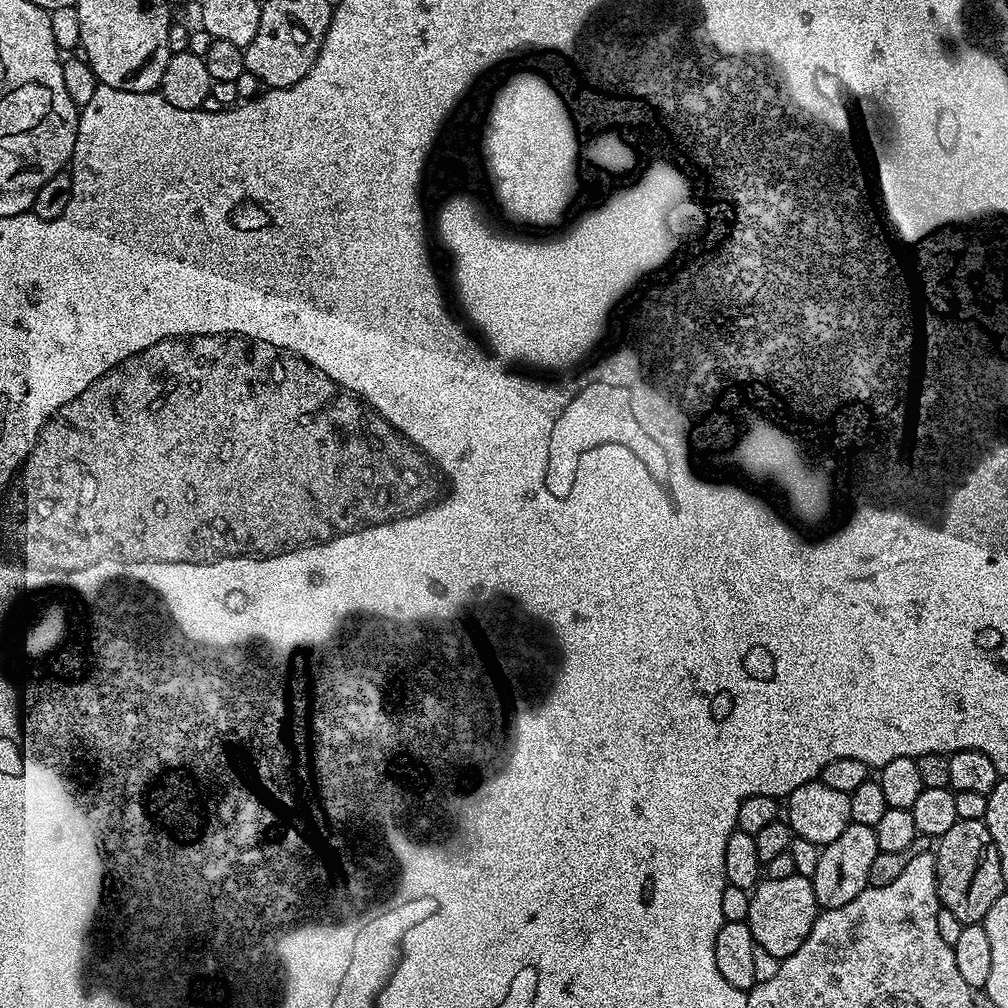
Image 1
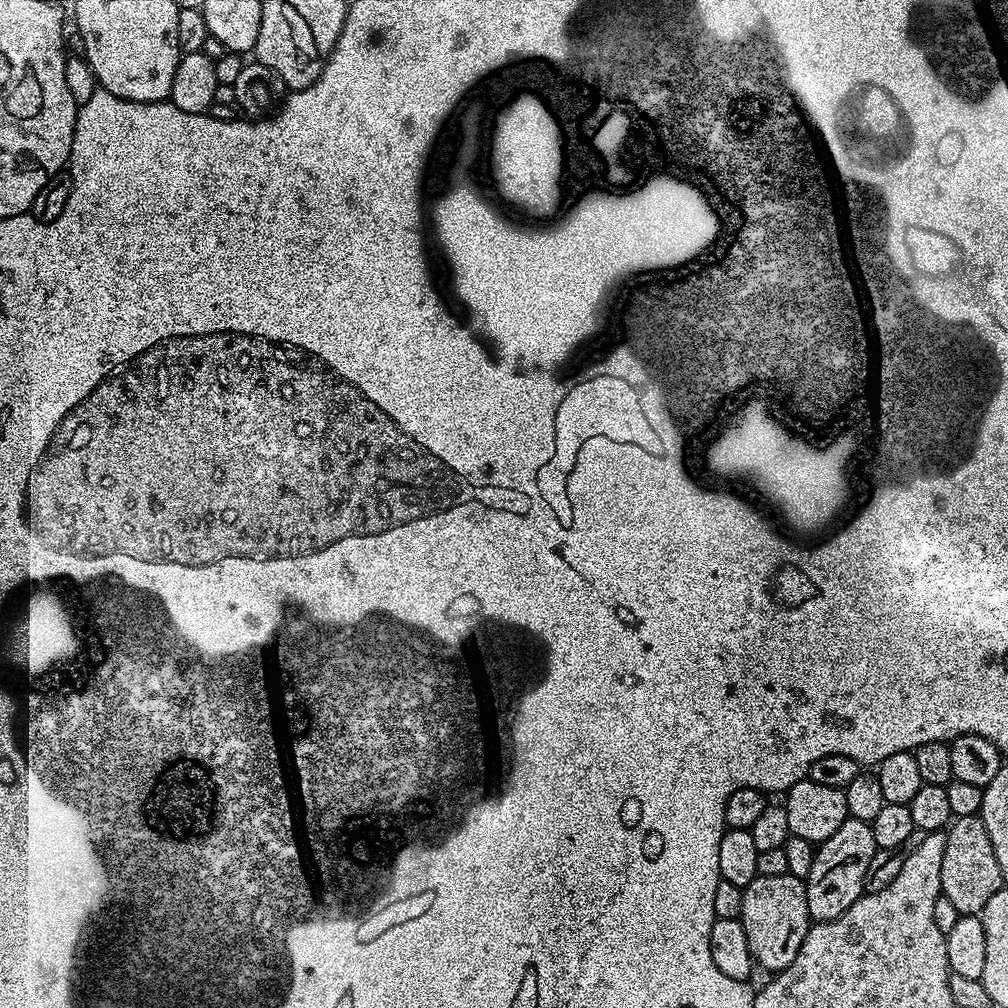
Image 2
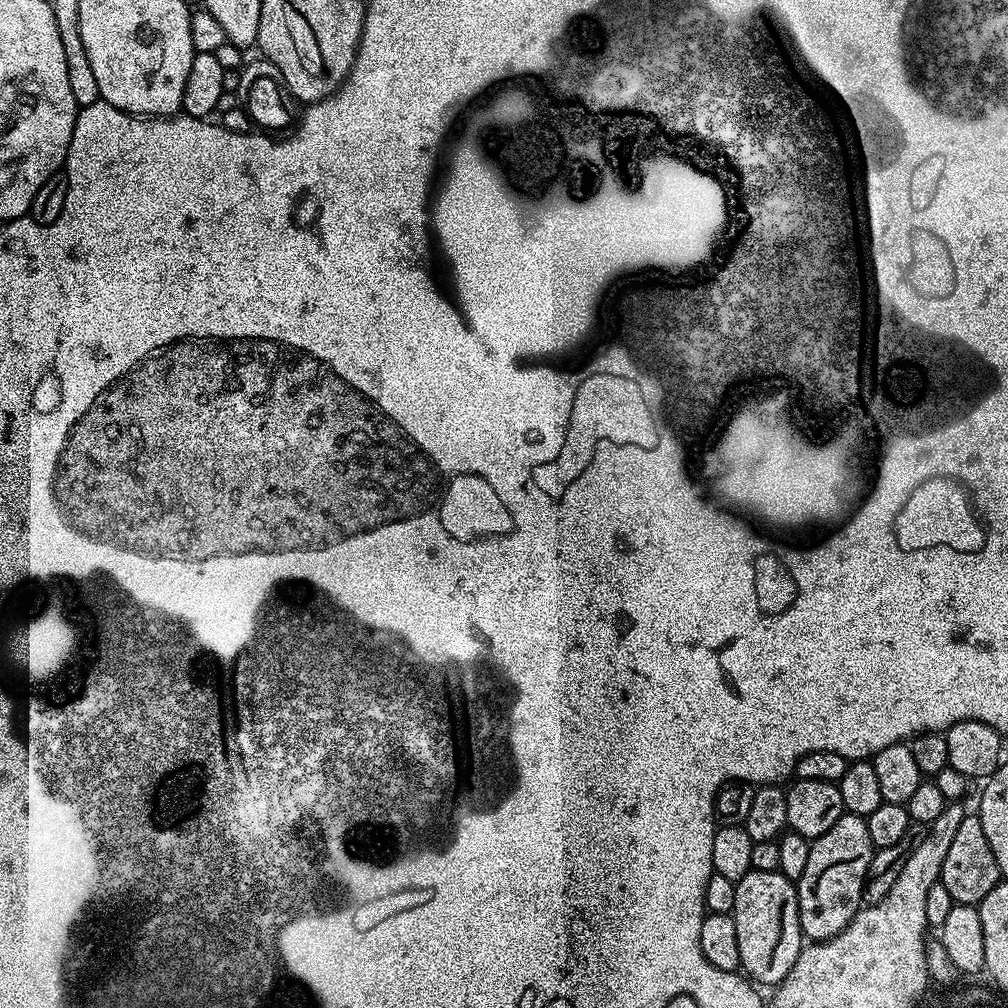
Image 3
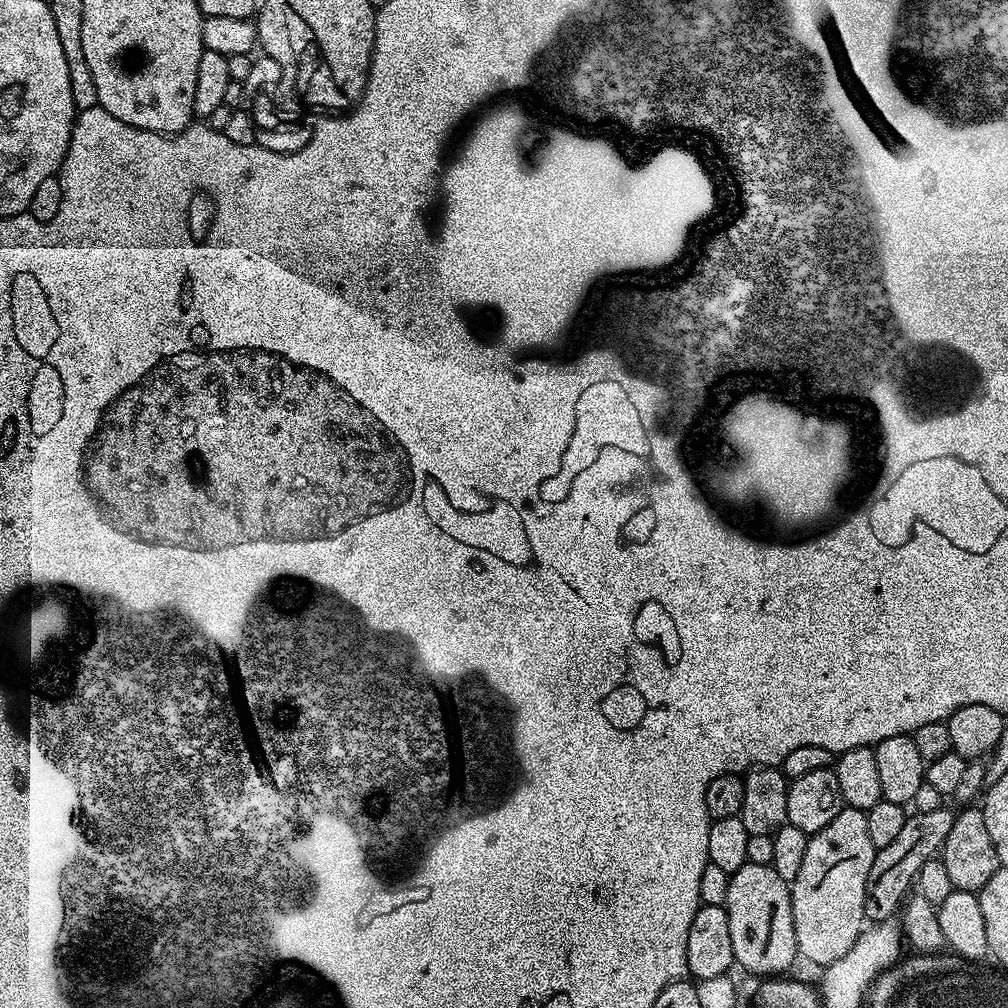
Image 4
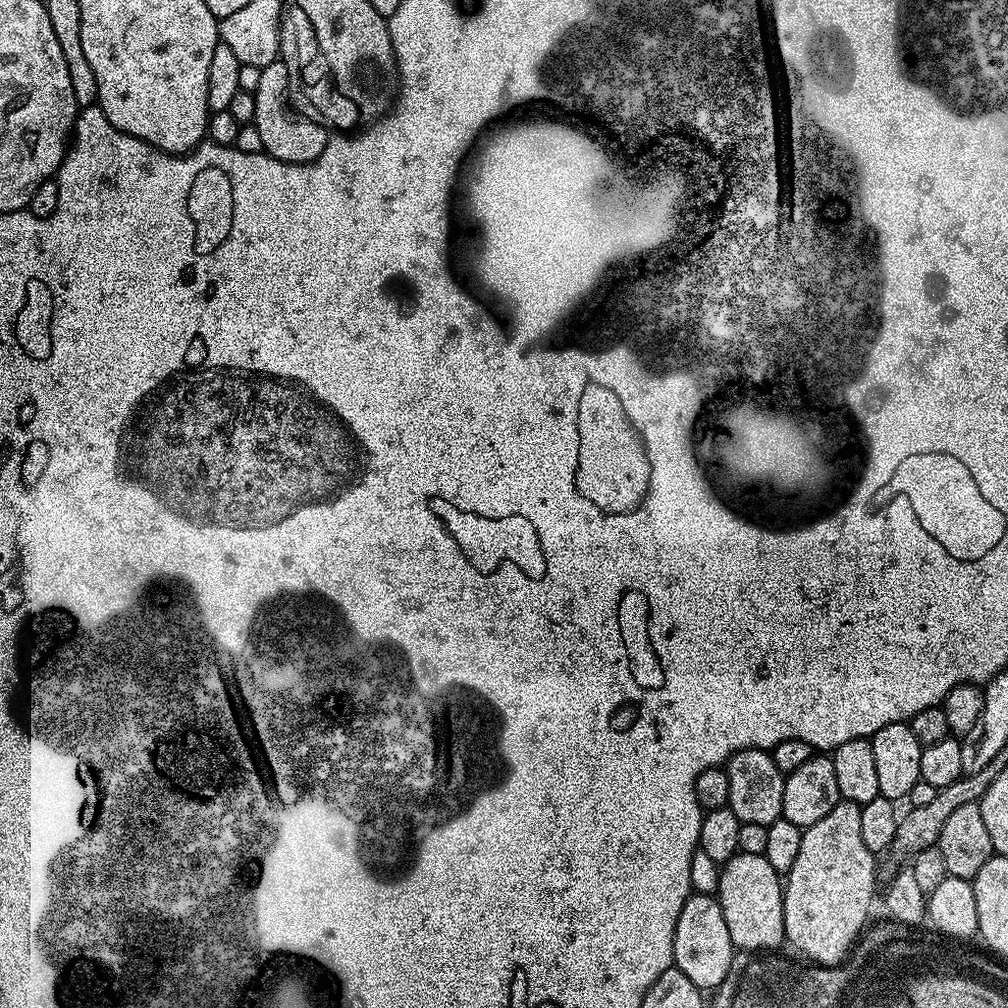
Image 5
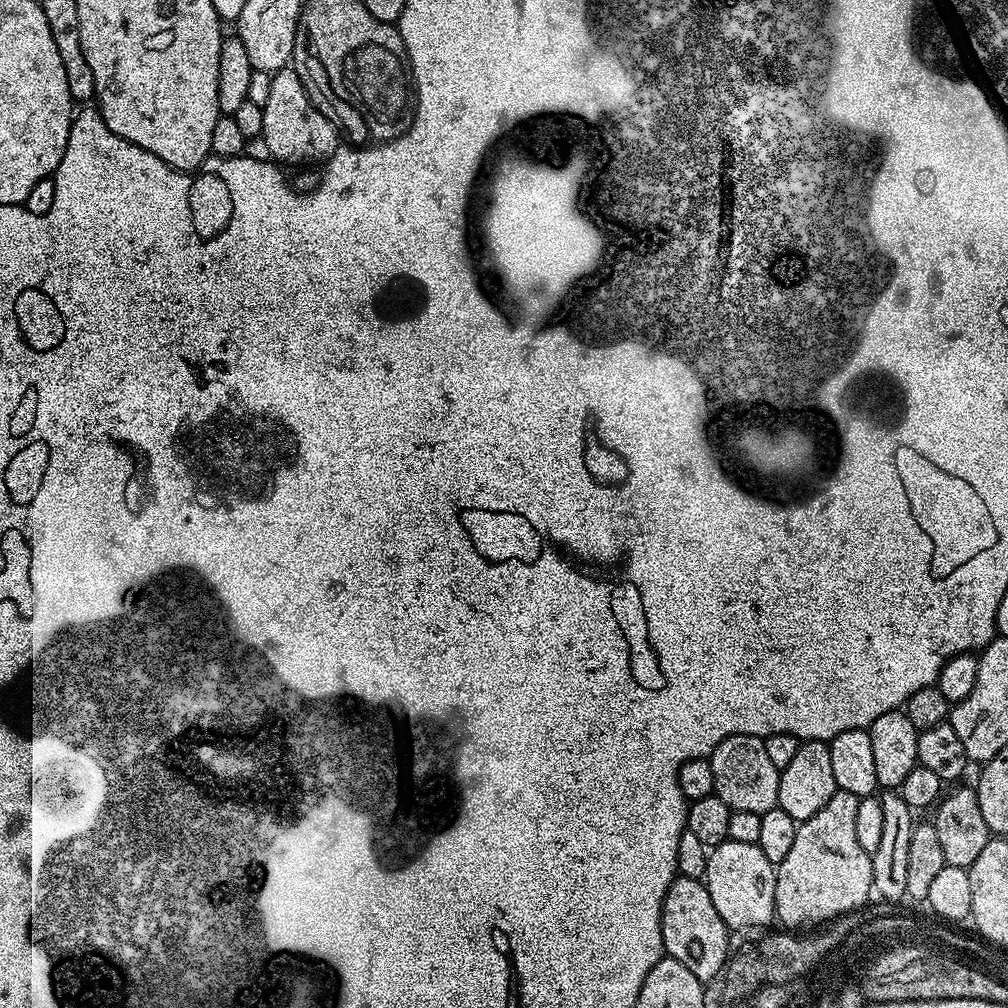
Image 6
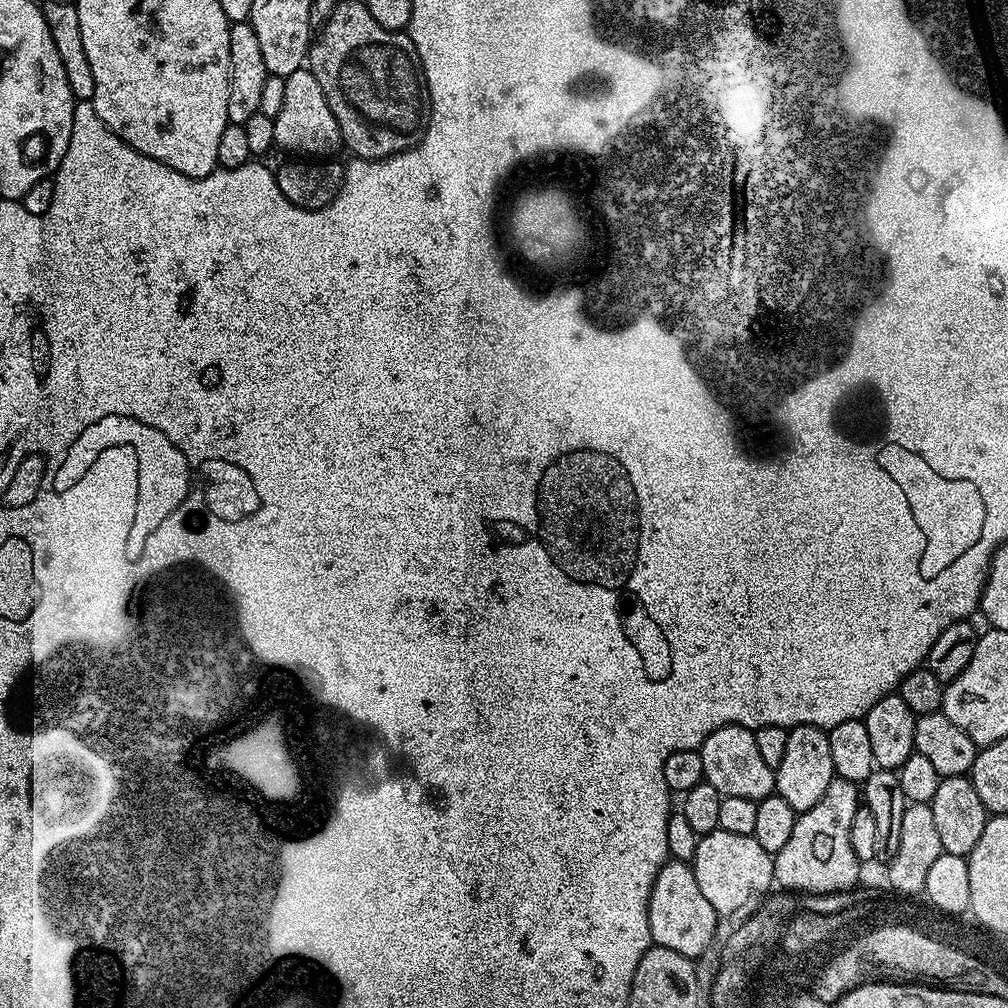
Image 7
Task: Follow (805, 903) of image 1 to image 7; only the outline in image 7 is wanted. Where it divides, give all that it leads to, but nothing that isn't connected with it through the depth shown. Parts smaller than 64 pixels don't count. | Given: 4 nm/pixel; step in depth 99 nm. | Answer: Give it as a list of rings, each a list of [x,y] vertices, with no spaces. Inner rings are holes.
[[[717,828],[714,832],[703,833],[697,839],[696,853],[690,863],[706,902],[714,906],[717,917],[724,918],[734,915],[735,912],[744,914],[755,909],[773,891],[773,859],[773,853],[758,846],[755,836],[730,834]]]

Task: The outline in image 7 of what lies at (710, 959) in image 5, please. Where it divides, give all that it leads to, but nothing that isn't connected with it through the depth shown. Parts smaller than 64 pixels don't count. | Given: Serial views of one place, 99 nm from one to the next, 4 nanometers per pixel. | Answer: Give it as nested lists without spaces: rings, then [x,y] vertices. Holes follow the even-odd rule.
[[[669,859],[658,870],[648,903],[648,921],[653,945],[669,948],[689,958],[697,958],[711,946],[718,917],[714,906],[710,906],[702,895],[691,863]]]

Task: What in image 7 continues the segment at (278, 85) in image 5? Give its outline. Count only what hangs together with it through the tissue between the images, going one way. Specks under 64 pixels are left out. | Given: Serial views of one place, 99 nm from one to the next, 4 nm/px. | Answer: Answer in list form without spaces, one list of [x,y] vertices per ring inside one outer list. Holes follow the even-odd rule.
[[[307,68],[296,70],[285,77],[282,108],[273,120],[275,145],[292,152],[288,154],[324,158],[327,157],[324,155],[332,153],[343,145],[341,127],[338,126],[337,119],[334,118],[333,111],[330,110],[317,79]]]

